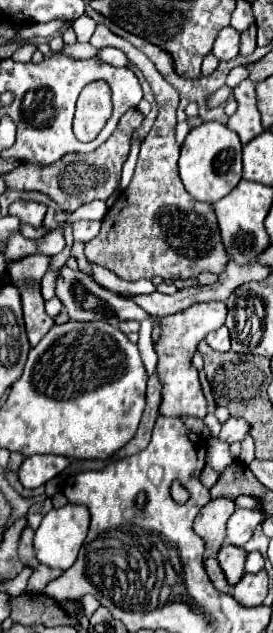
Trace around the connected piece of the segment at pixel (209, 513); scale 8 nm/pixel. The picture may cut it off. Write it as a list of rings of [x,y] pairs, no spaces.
[[[216,498],[210,500],[194,520],[194,532],[204,540],[206,550],[216,554],[226,538],[226,522],[234,512],[234,502]]]

